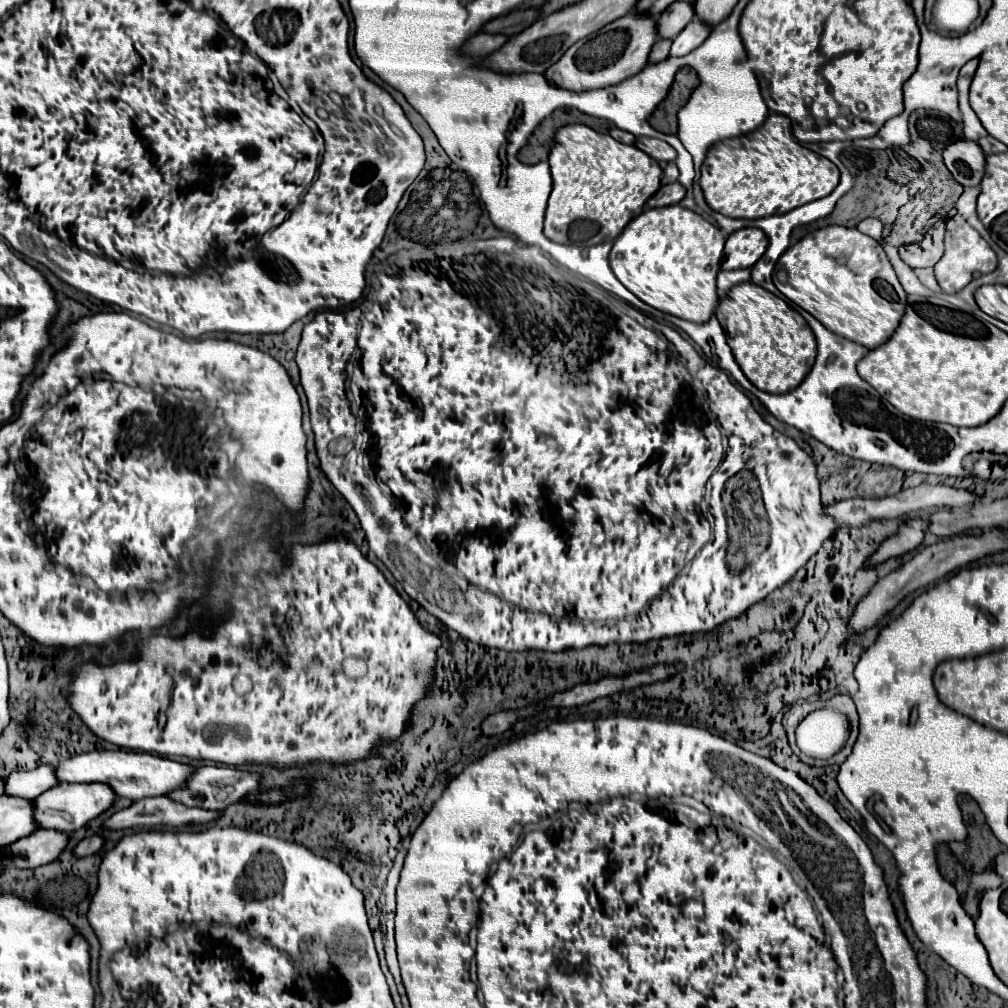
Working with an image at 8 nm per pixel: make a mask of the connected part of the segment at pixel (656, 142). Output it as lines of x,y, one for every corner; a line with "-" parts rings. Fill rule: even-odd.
638,137
636,143
634,143
634,147
638,147
640,151
644,151
646,155
650,155
656,161
674,161
676,159
676,151
668,143
660,141
660,139

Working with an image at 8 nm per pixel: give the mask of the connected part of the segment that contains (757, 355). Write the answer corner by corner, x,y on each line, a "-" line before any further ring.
746,281
746,283
732,287
732,291
728,291
728,295
720,301
720,305
716,309
716,317
726,333
726,339
734,353
736,363
760,391
788,393
788,391
796,389
802,383
802,379
808,375
808,371
812,369
814,359
816,359
816,339
814,339
814,333
808,327
806,319
784,299
776,297
770,291
764,291
760,285

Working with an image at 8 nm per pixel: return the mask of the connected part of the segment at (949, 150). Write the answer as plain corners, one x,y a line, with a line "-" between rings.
962,139
944,149
944,163
962,187
976,187
984,175
984,153
978,143

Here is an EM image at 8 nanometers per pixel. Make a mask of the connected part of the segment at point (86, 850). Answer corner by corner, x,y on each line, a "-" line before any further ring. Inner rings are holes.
90,835
90,837
86,837
86,839
80,841
80,845
74,849
74,853
76,853
78,857
82,857
82,855
94,855
94,853
98,853
98,851
104,847
104,843
106,843
104,837
100,837
100,835

